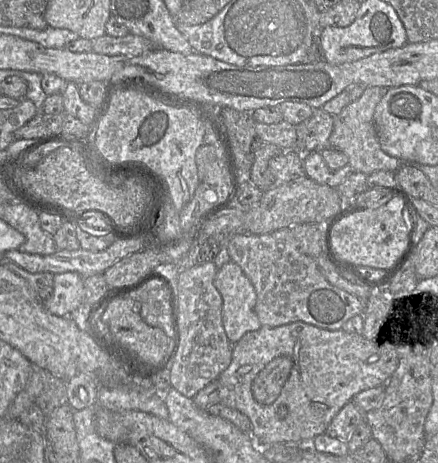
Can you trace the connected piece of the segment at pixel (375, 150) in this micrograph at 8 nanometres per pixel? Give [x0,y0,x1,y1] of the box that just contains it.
[328,87,404,175]

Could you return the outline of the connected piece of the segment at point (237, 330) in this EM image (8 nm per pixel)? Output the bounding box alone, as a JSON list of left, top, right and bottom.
[214,260,261,345]

